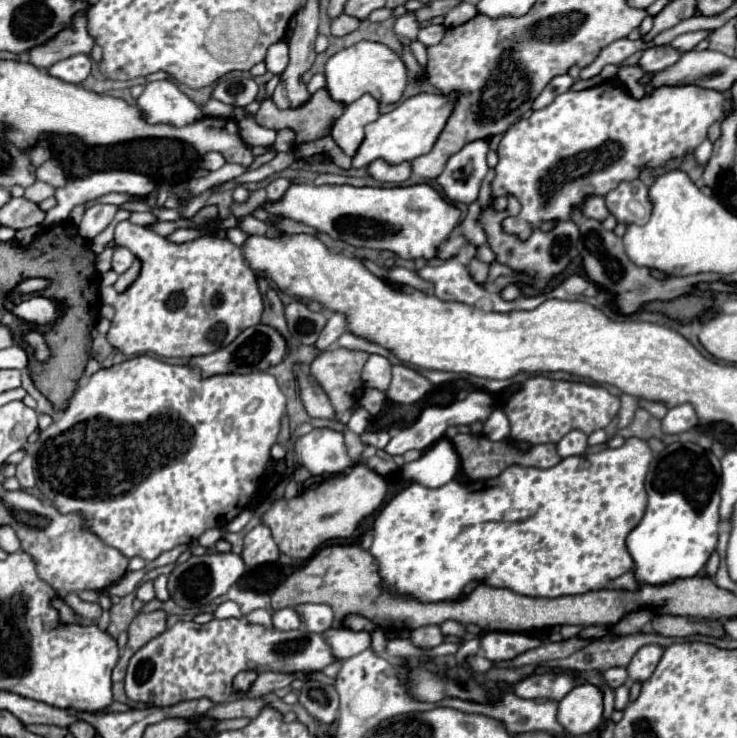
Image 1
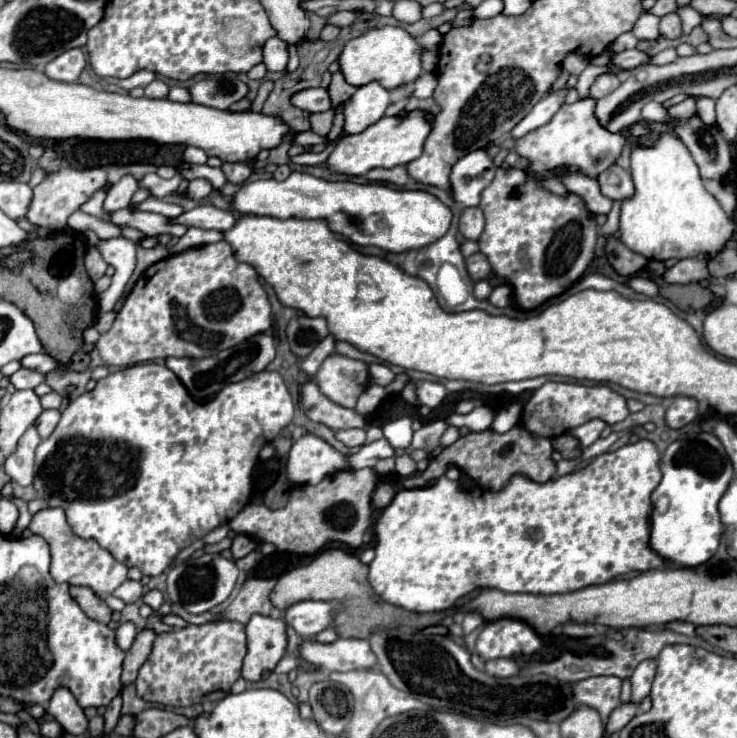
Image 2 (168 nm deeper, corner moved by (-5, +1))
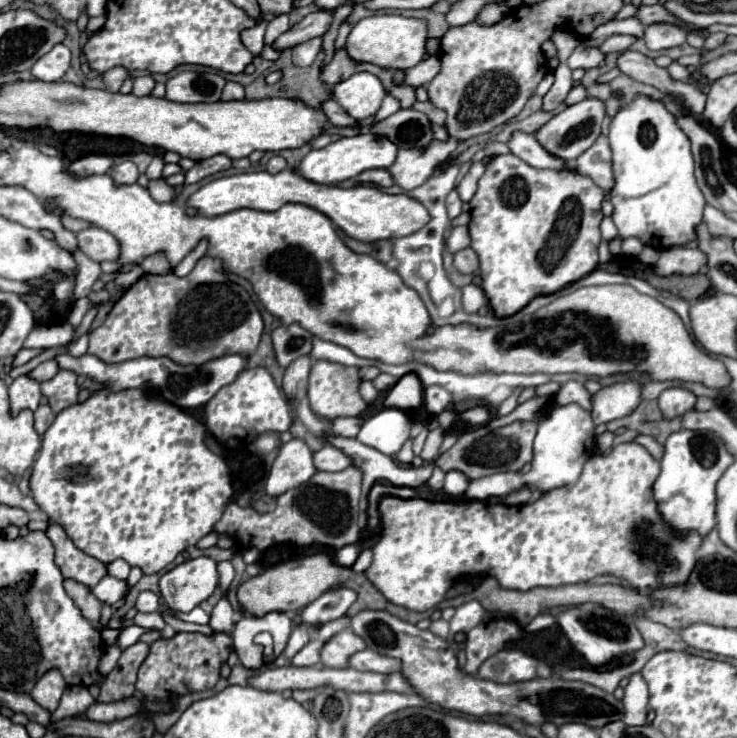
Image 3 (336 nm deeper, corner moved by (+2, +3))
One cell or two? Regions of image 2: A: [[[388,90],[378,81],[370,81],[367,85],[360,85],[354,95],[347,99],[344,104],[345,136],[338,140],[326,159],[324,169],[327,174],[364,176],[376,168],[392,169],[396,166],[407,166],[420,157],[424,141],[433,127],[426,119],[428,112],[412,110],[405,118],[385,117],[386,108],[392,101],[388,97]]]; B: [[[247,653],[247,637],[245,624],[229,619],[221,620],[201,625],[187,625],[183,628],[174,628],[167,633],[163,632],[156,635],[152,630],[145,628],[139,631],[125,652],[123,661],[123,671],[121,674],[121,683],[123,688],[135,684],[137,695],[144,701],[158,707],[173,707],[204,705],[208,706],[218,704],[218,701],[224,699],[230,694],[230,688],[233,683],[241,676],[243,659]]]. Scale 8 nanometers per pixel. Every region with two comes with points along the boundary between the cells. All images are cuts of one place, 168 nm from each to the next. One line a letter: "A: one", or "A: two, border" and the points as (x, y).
A: two, border (384, 116), (360, 132), (345, 135)
B: two, border (157, 635), (153, 640), (148, 656), (138, 669), (135, 683)

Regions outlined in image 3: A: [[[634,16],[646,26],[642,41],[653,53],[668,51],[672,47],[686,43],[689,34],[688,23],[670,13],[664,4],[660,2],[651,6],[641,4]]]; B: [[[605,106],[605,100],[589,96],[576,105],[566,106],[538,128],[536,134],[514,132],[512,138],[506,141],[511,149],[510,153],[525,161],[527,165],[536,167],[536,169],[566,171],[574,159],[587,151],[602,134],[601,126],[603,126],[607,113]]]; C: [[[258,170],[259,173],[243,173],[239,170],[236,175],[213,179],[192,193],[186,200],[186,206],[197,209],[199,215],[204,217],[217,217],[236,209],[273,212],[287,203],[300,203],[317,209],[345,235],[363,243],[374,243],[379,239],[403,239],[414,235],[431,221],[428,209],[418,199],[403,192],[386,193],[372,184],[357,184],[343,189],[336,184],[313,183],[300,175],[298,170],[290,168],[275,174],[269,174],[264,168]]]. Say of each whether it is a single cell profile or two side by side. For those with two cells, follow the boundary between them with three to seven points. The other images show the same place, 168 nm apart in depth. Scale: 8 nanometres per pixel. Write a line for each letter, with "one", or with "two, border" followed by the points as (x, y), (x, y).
A: two, border (646, 26), (662, 21), (686, 29)
B: two, border (536, 134), (535, 138), (549, 153), (557, 154), (569, 165)
C: one

